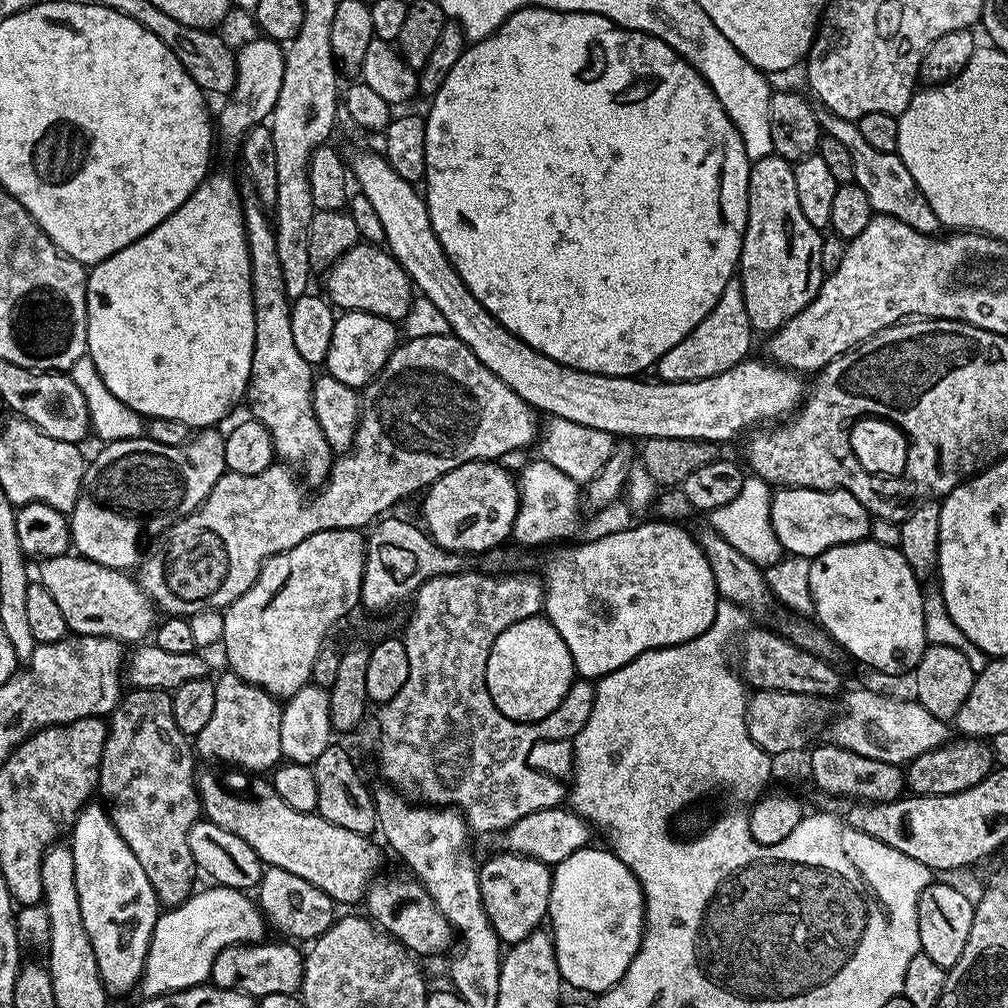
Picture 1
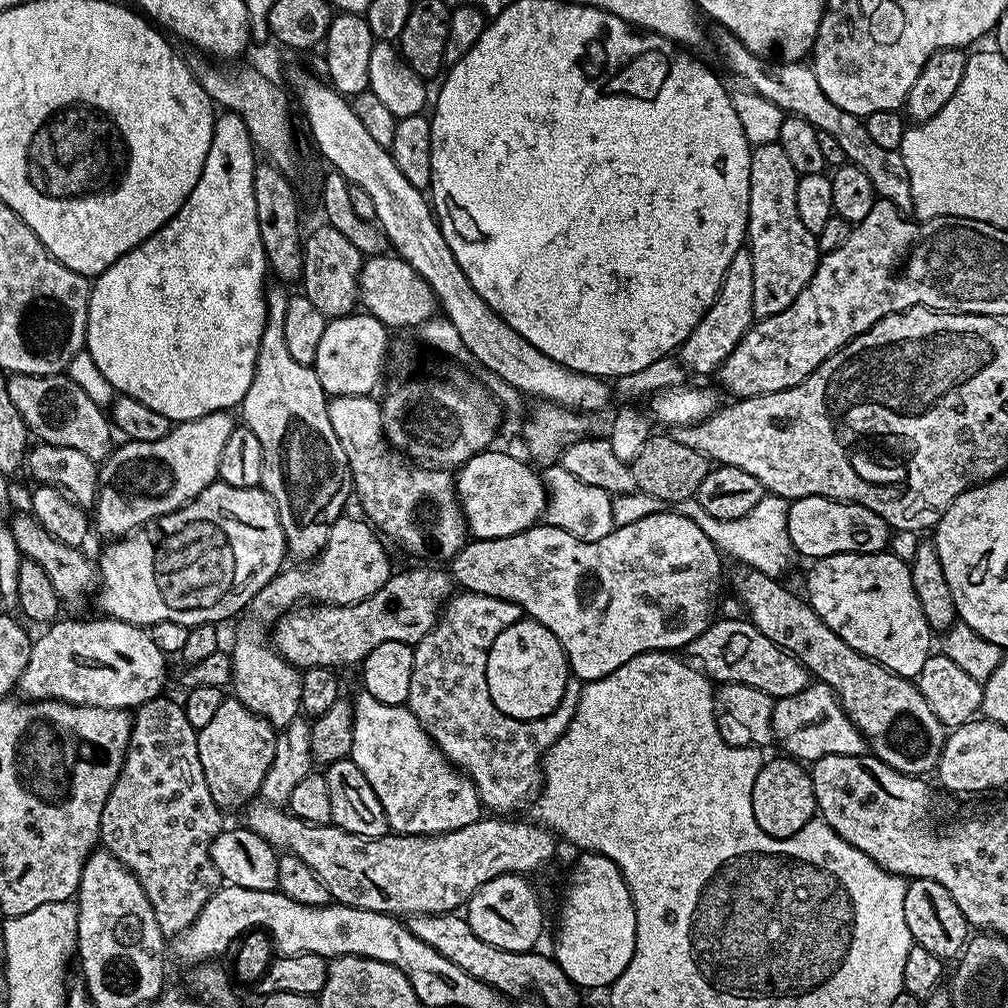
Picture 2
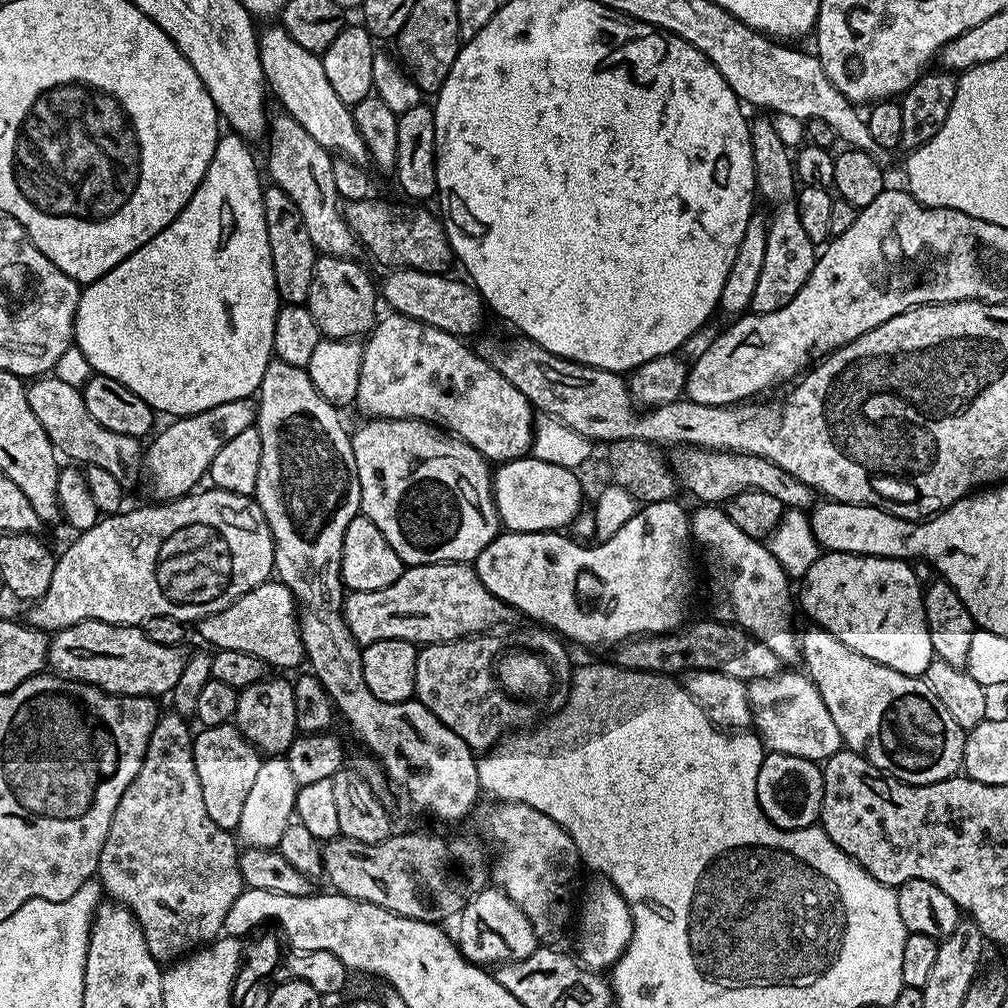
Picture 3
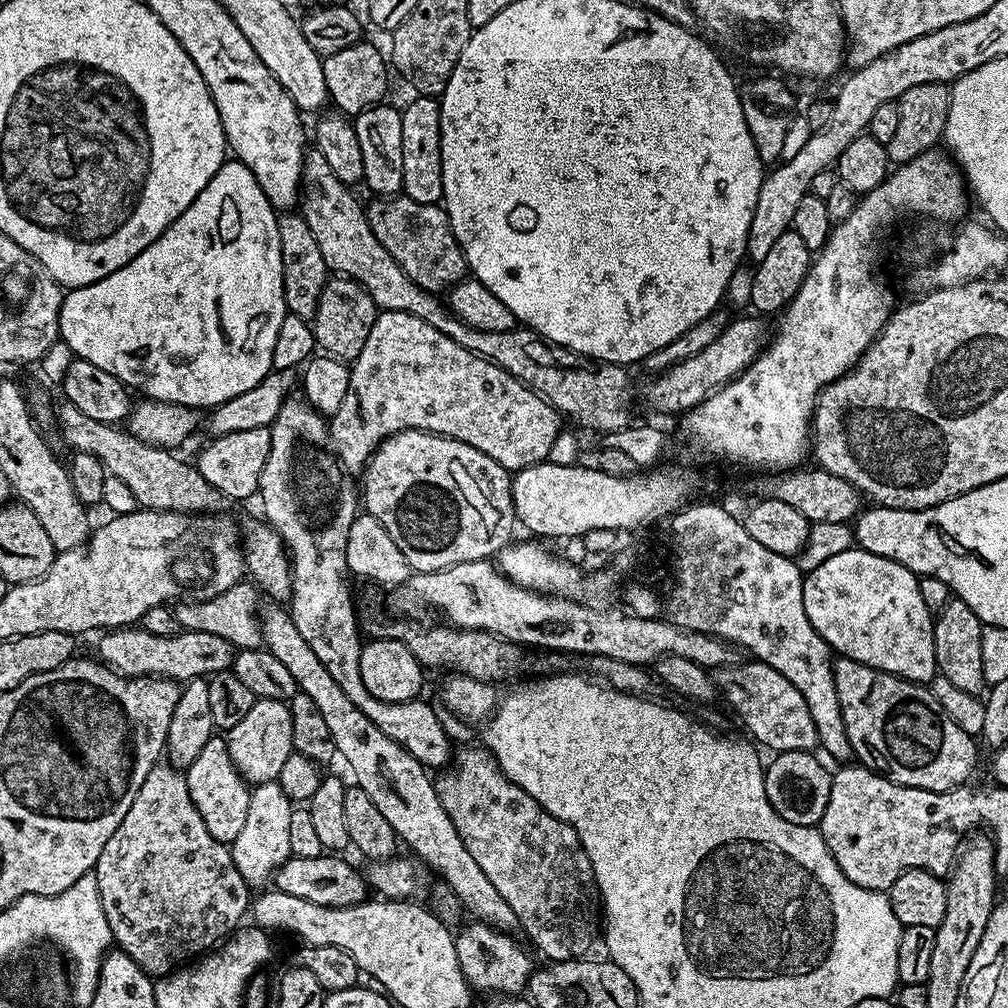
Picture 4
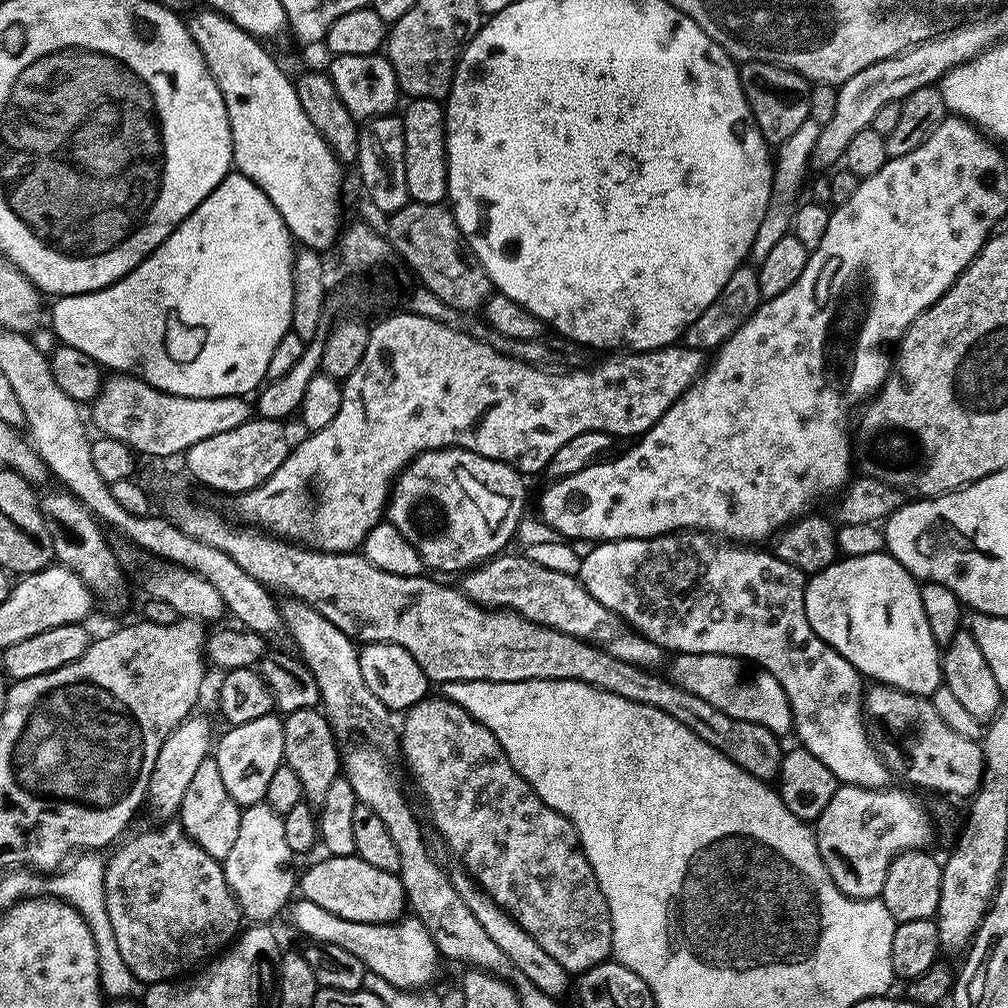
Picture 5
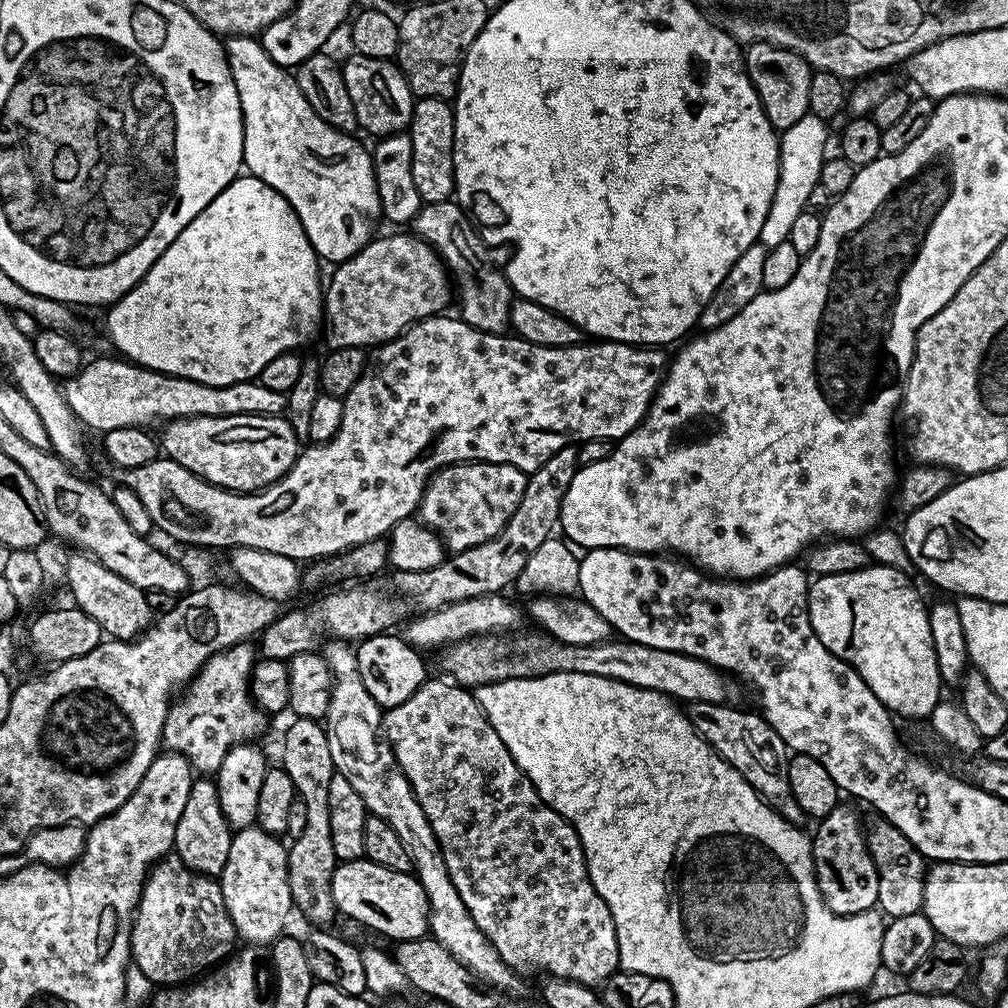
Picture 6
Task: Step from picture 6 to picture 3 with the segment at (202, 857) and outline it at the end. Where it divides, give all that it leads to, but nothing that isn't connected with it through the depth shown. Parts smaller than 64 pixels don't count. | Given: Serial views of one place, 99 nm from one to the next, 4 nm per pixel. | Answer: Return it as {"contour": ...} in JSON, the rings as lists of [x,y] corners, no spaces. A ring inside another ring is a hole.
{"contour":[[[232,722],[197,731],[192,741],[192,753],[194,770],[198,770],[198,782],[202,782],[202,798],[206,801],[210,819],[223,828],[239,829],[242,805],[254,786],[254,778],[258,778],[261,753]]]}

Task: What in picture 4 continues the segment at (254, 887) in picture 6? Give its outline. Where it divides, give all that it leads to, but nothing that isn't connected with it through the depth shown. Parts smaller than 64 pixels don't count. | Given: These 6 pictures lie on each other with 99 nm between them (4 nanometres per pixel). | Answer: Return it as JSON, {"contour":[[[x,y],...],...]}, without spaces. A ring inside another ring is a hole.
{"contour":[[[279,782],[255,785],[251,793],[250,810],[246,810],[246,822],[230,847],[234,866],[238,866],[238,874],[242,874],[242,878],[249,886],[256,886],[266,883],[267,880],[269,883],[292,855],[289,831],[294,804],[282,790]]]}

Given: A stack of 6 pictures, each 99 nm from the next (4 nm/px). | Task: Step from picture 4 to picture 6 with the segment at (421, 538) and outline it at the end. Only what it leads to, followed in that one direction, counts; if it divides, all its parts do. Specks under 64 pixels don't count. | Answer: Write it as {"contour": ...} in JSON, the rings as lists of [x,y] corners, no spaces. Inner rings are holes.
{"contour":[[[465,462],[435,472],[420,499],[418,519],[439,536],[449,553],[461,552],[494,538],[522,502],[528,477],[509,464]]]}

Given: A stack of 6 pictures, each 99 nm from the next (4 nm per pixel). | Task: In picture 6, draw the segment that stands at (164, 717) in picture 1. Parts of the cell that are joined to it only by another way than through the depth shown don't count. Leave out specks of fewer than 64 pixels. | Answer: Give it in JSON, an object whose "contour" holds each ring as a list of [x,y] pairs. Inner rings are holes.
{"contour":[[[174,854],[152,867],[132,917],[130,946],[131,963],[153,986],[191,981],[227,960],[237,944],[236,927],[230,922],[219,879],[190,870]]]}

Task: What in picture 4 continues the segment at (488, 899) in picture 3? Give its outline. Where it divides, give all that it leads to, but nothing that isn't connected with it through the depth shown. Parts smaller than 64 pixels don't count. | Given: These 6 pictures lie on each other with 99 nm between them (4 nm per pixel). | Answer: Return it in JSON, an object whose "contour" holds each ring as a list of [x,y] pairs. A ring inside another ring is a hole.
{"contour":[[[479,922],[469,923],[469,928],[464,928],[455,937],[456,953],[458,954],[458,966],[464,975],[464,981],[467,982],[469,988],[480,992],[501,992],[501,997],[512,998],[517,994],[523,993],[528,986],[528,979],[532,977],[534,971],[534,963],[526,953],[520,949],[520,944],[509,933],[499,932],[496,928],[492,928],[488,924]]]}

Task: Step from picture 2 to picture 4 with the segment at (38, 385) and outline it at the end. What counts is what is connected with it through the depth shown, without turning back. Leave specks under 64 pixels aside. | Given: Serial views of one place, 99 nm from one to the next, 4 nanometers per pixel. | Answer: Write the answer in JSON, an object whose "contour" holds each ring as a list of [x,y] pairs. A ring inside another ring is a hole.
{"contour":[[[67,402],[61,403],[61,408],[58,408],[58,420],[60,416],[60,432],[64,435],[64,440],[66,443],[70,444],[70,448],[78,452],[85,452],[86,454],[94,454],[104,466],[104,471],[107,475],[113,476],[114,478],[122,478],[122,482],[126,482],[126,486],[130,486],[130,490],[134,493],[134,498],[138,498],[140,503],[140,508],[147,510],[149,512],[186,512],[189,514],[212,514],[216,507],[222,503],[222,497],[218,489],[214,486],[210,486],[210,482],[206,482],[206,478],[202,478],[199,468],[196,467],[195,463],[189,462],[188,464],[184,460],[179,460],[176,457],[177,453],[175,451],[169,450],[167,448],[155,448],[153,444],[147,444],[142,442],[138,438],[134,438],[127,430],[123,427],[117,426],[115,424],[103,424],[102,422],[94,422],[94,418],[89,418],[87,414],[82,414],[82,410],[78,410],[78,406],[69,404]]]}

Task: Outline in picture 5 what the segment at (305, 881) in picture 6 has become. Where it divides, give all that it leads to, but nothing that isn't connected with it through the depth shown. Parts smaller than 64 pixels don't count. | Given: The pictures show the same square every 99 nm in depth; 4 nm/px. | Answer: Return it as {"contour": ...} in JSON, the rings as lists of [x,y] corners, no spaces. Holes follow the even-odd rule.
{"contour":[[[319,707],[306,710],[294,710],[283,717],[284,721],[284,763],[298,774],[302,782],[304,800],[312,806],[326,802],[326,793],[334,778],[342,774],[342,748],[339,748],[338,737],[332,723]]]}

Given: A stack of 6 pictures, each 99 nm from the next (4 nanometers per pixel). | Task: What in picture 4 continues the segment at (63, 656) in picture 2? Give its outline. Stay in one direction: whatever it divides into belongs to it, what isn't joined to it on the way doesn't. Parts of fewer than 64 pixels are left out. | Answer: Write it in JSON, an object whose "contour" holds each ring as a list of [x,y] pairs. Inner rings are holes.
{"contour":[[[125,626],[108,630],[97,646],[95,655],[108,667],[113,668],[122,676],[164,676],[167,680],[187,682],[213,676],[215,672],[226,672],[231,669],[234,649],[226,638],[218,638],[218,634],[202,634],[181,630],[176,636],[160,637],[144,631],[140,626]]]}

